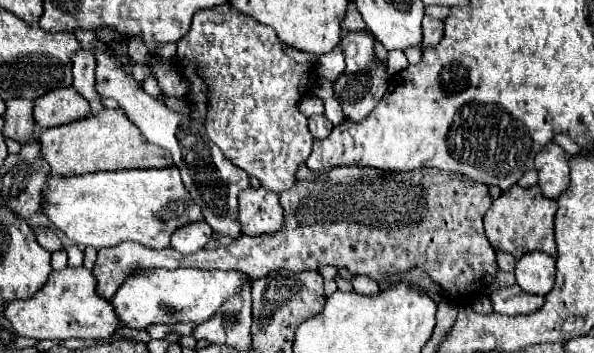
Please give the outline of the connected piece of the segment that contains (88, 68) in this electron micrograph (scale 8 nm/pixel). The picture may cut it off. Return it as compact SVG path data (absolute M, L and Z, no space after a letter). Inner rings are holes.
M76 50L72 54L72 74L74 74L74 88L86 98L86 100L102 100L102 96L94 90L94 68L96 58L92 50Z

